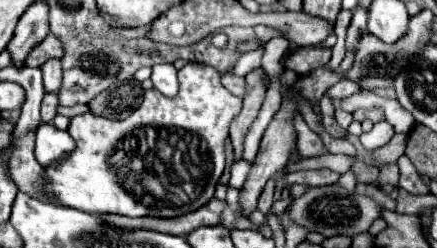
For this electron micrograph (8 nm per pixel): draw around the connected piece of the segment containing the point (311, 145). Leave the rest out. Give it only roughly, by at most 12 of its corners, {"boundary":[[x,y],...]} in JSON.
{"boundary":[[301,114],[294,124],[301,159],[320,156],[324,144]]}

